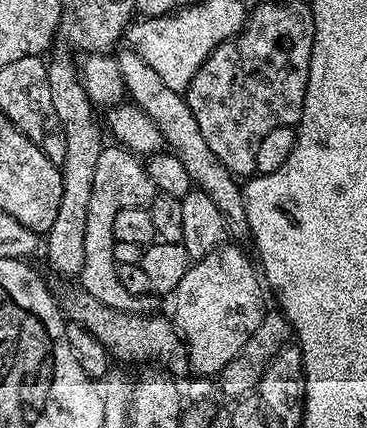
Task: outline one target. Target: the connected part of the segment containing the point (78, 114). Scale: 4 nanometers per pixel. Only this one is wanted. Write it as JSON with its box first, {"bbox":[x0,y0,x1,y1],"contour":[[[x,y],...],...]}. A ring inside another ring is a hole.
{"bbox":[45,61,105,276],"contour":[[[52,61],[47,67],[47,79],[53,92],[53,108],[57,108],[57,120],[63,122],[65,132],[65,160],[61,163],[61,208],[57,208],[53,228],[49,228],[45,235],[47,262],[59,274],[78,276],[84,260],[85,220],[89,214],[89,196],[93,196],[93,175],[97,173],[97,160],[105,145],[104,131],[100,119],[99,122],[95,119],[96,107],[87,95],[76,67],[74,70],[67,62]]]}

